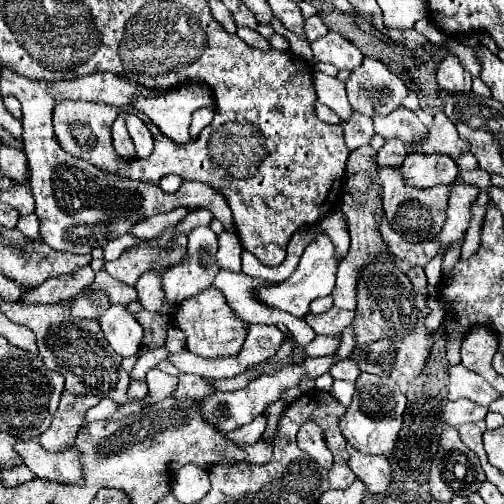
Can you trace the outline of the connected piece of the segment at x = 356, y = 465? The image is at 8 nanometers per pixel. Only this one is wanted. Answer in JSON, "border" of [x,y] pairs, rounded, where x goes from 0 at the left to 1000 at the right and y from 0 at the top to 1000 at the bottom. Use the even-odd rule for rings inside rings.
{"border":[[[698,889],[690,897],[694,897],[690,925],[726,960],[734,980],[754,980],[774,964],[778,933],[774,933],[774,921],[766,909],[714,901],[710,893],[698,893]]]}

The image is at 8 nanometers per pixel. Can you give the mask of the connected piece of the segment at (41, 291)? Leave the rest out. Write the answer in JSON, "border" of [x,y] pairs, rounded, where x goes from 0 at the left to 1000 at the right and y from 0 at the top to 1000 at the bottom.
{"border":[[[167,528],[147,544],[151,544],[151,552],[135,552],[135,548],[131,552],[127,548],[95,552],[87,563],[67,571],[52,591],[44,591],[44,599],[103,603],[103,599],[139,595],[139,591],[155,587],[159,575],[187,556],[187,540],[183,540],[181,528]]]}

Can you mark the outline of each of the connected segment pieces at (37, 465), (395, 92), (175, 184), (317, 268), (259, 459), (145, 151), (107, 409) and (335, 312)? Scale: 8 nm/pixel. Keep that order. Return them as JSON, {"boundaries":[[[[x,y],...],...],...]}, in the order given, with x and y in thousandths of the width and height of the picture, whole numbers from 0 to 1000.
{"boundaries":[[[[36,873],[32,897],[75,948],[111,952],[123,960],[163,960],[159,913],[147,889],[99,897],[87,893],[71,873]]],[[[726,115],[694,147],[687,183],[698,218],[722,230],[766,230],[798,206],[810,175],[758,123]]],[[[337,345],[337,349],[325,349],[317,361],[313,361],[313,369],[325,377],[325,381],[349,381],[357,369],[361,369],[361,353],[357,349],[345,349],[345,345]]],[[[631,448],[627,452],[627,468],[623,476],[611,484],[611,492],[603,496],[599,512],[595,512],[595,524],[587,532],[587,540],[556,560],[556,563],[540,563],[540,567],[520,567],[520,571],[508,571],[508,591],[532,607],[532,611],[552,611],[560,619],[571,619],[587,631],[603,631],[603,623],[611,623],[611,607],[623,591],[635,591],[635,587],[651,587],[663,571],[663,556],[667,556],[667,532],[671,532],[671,520],[663,512],[663,488],[659,488],[659,476],[647,468],[647,460]]],[[[516,873],[516,877],[508,877],[508,881],[492,881],[492,885],[472,885],[476,893],[484,893],[488,897],[488,909],[480,913],[480,917],[488,917],[488,921],[528,921],[536,909],[540,909],[540,885],[544,885],[544,877],[536,873]]],[[[248,226],[248,244],[254,266],[258,266],[262,282],[266,282],[272,310],[276,313],[294,312],[304,300],[306,282],[298,258],[290,254],[290,246],[270,226]]],[[[204,790],[190,806],[175,813],[169,825],[169,835],[179,839],[190,833],[218,831],[232,810],[232,800],[216,790]]],[[[655,611],[647,623],[611,627],[611,643],[627,655],[629,665],[677,667],[679,659],[694,647],[702,619],[687,619],[675,611]]]]}

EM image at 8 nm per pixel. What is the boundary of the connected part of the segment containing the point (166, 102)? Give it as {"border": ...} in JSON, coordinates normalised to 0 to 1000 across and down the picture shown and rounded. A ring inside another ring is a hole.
{"border":[[[361,167],[313,194],[282,194],[266,210],[286,222],[349,286],[377,278],[373,250],[389,214],[421,206],[421,183],[405,167]]]}

